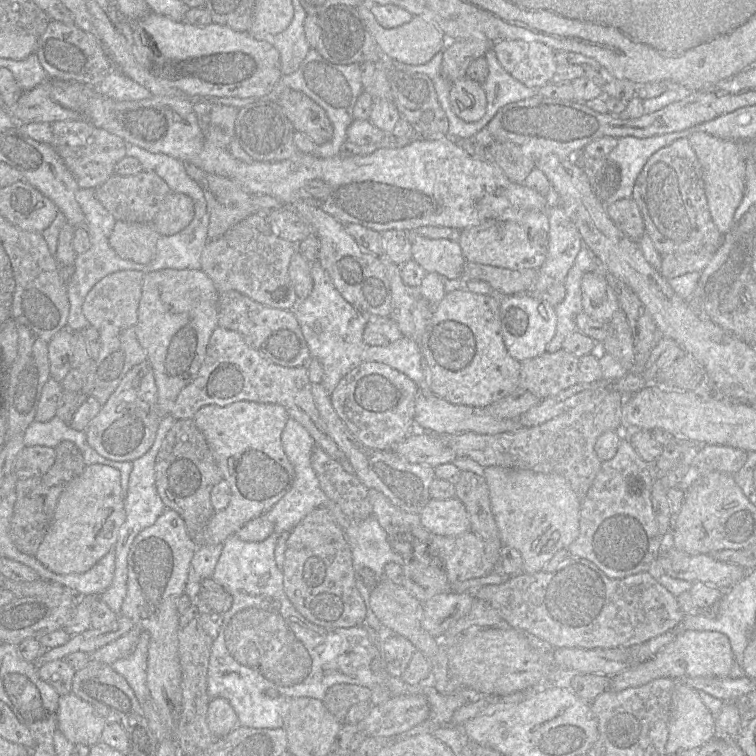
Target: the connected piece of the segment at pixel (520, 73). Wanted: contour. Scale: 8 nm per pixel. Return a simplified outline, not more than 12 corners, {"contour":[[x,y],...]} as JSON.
{"contour":[[499,40],[501,66],[529,88],[548,84],[555,51],[539,41]]}

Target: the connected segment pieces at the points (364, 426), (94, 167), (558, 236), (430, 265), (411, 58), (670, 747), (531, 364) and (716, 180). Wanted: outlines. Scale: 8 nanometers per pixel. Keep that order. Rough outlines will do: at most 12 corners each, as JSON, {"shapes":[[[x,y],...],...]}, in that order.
{"shapes":[[[363,362],[330,398],[363,445],[392,451],[417,430],[418,385]],[[87,120],[57,121],[52,146],[81,189],[115,173],[128,144]],[[561,205],[547,209],[548,252],[529,294],[563,284],[583,241]],[[408,232],[411,255],[427,273],[462,274],[458,242]],[[357,8],[386,59],[425,64],[450,42],[420,16],[386,29]],[[677,682],[666,755],[700,748],[715,717],[696,689]],[[564,349],[521,362],[519,387],[541,400],[578,381]],[[689,137],[724,236],[745,191],[751,143]]]}

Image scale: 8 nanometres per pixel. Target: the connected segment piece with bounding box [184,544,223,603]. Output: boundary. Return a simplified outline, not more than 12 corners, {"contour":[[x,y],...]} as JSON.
{"contour":[[223,544],[198,545],[184,590],[192,603],[212,578]]}

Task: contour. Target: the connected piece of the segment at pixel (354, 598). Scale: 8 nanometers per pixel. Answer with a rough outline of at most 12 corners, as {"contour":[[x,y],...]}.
{"contour":[[324,506],[290,532],[283,585],[335,629],[364,624],[351,548]]}

